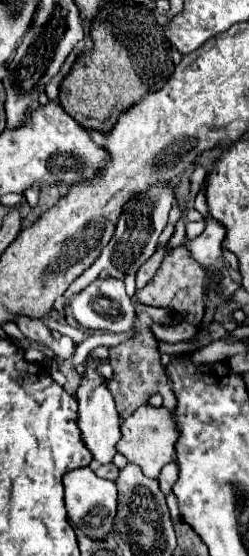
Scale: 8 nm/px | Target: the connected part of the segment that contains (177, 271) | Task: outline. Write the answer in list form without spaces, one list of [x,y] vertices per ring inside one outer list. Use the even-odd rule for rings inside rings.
[[[180,245],[164,257],[164,261],[162,261],[158,273],[154,275],[154,279],[146,287],[136,291],[136,295],[138,295],[138,301],[144,303],[144,305],[174,309],[174,311],[182,313],[188,323],[200,325],[200,321],[204,317],[204,295],[206,295],[204,287],[206,287],[206,273],[204,273],[202,265],[198,265],[190,257],[190,253],[186,251],[184,245]]]

